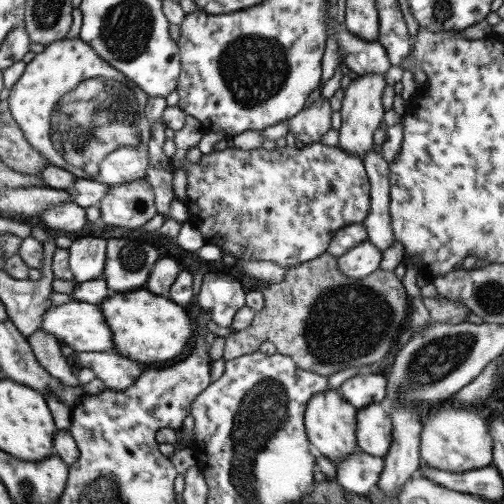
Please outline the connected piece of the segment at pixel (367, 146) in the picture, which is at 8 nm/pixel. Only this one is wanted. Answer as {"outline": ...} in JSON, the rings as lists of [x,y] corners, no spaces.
{"outline":[[[364,75],[351,80],[350,86],[344,90],[340,114],[340,127],[338,129],[338,142],[336,146],[343,149],[343,152],[350,153],[362,159],[369,150],[373,148],[373,131],[381,126],[384,108],[381,104],[381,95],[386,86],[381,75]]]}

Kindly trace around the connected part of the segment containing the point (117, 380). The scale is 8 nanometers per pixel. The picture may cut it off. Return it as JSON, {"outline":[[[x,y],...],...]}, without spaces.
{"outline":[[[80,352],[78,358],[83,367],[93,369],[111,390],[126,391],[145,371],[140,361],[131,360],[119,352]]]}

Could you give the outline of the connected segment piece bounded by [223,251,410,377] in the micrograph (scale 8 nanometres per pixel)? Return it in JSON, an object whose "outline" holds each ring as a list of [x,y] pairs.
{"outline":[[[327,251],[317,259],[299,264],[295,268],[287,268],[285,278],[281,282],[270,284],[264,290],[264,297],[265,308],[258,311],[252,326],[233,332],[225,339],[225,361],[257,352],[264,343],[271,341],[276,345],[277,352],[290,356],[299,368],[324,377],[345,370],[349,366],[364,368],[373,362],[383,361],[408,320],[410,311],[409,297],[393,271],[387,272],[377,268],[366,278],[352,279],[339,272],[337,258]]]}

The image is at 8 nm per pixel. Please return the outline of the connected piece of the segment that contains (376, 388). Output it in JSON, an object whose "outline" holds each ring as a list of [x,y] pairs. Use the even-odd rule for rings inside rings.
{"outline":[[[362,372],[343,381],[336,391],[356,409],[380,403],[386,393],[385,377],[381,372]]]}

